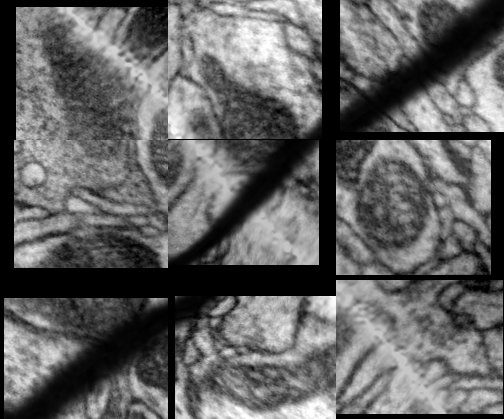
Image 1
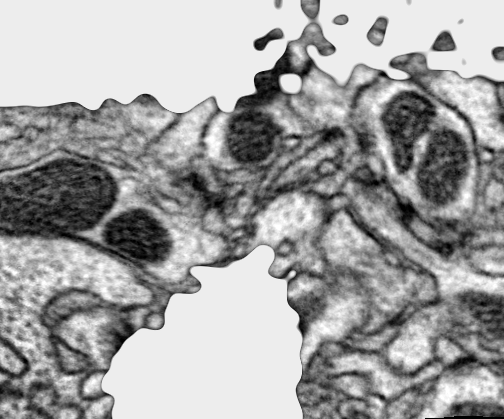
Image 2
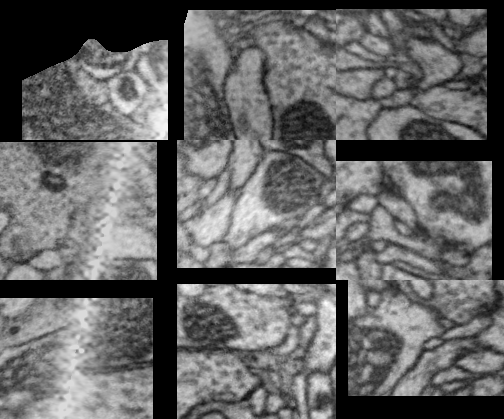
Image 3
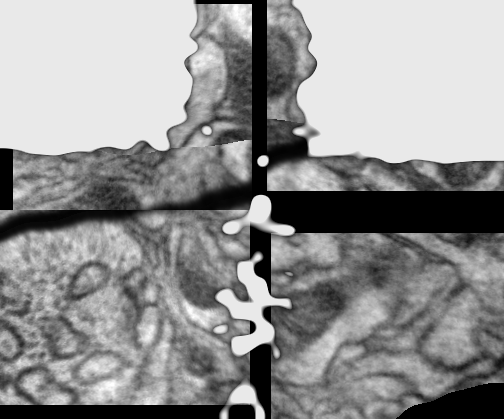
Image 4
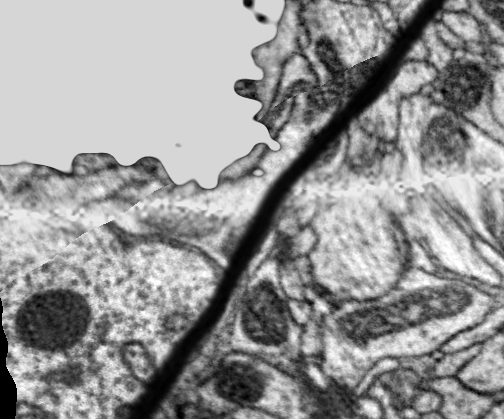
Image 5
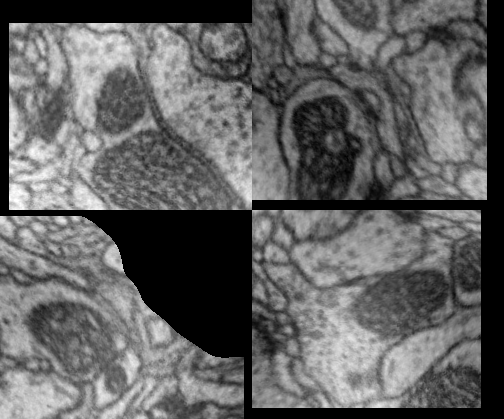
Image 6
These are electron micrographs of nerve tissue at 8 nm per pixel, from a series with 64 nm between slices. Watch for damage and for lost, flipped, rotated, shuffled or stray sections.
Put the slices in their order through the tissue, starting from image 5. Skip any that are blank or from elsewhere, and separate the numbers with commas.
5, 1, 4, 2, 6, 3

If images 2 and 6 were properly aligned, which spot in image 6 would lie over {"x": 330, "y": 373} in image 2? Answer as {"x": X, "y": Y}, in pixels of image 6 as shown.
{"x": 37, "y": 258}

